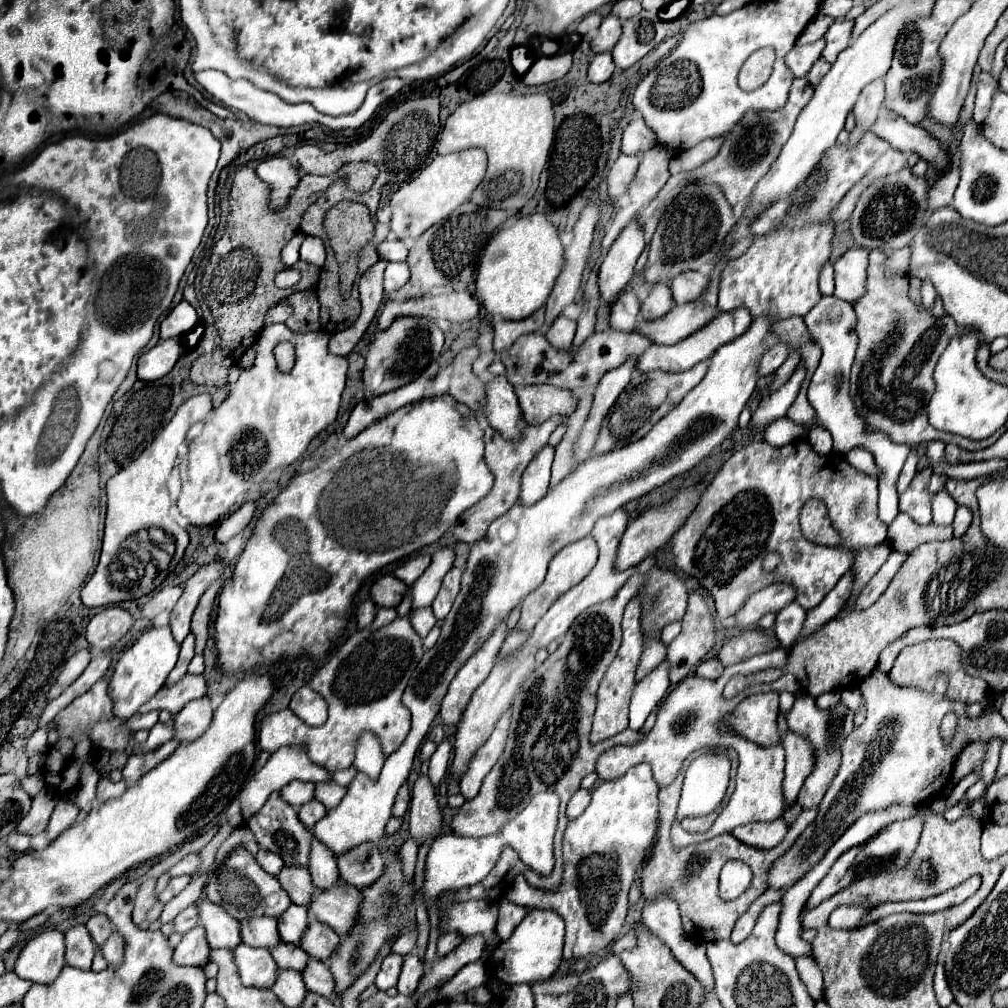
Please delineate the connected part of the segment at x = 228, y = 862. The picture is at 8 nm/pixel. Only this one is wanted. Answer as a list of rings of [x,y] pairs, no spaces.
[[[235,848],[219,866],[209,874],[209,880],[205,884],[205,898],[223,906],[233,918],[251,918],[251,916],[275,916],[279,918],[287,906],[291,904],[291,898],[281,888],[279,880],[271,874],[267,874],[255,860],[251,852],[245,848]]]

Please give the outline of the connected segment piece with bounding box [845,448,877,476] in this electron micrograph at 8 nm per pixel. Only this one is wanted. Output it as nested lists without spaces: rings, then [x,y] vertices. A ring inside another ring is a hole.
[[[855,448],[855,450],[851,450],[847,456],[845,456],[857,470],[861,470],[861,472],[865,472],[865,474],[871,474],[871,476],[877,476],[875,472],[875,462],[873,462],[873,456],[871,456],[871,452],[867,452],[867,450],[863,450],[863,448]]]

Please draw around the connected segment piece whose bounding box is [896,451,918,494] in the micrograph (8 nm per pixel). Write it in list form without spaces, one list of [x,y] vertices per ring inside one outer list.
[[[912,451],[907,457],[903,469],[901,470],[898,482],[896,484],[897,492],[903,493],[909,486],[917,472],[918,455],[916,451]]]

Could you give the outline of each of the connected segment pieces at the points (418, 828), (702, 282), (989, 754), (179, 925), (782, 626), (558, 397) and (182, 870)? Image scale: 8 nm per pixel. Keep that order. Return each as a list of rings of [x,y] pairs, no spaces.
[[[419,774],[411,790],[411,806],[409,806],[411,836],[417,842],[423,842],[425,838],[439,834],[441,824],[443,824],[443,814],[435,798],[435,786],[431,786],[427,774]]]
[[[683,272],[683,274],[677,274],[669,288],[673,292],[673,298],[677,304],[681,302],[689,302],[689,300],[695,300],[707,286],[709,282],[709,276],[707,274],[701,274],[701,272]]]
[[[993,738],[987,742],[986,757],[980,772],[987,786],[990,786],[994,781],[1002,744],[1003,742],[999,738]]]
[[[189,906],[185,908],[181,914],[177,914],[177,918],[173,920],[173,926],[175,926],[175,932],[179,934],[185,934],[187,930],[191,930],[193,926],[197,926],[197,906]]]
[[[791,602],[781,612],[777,612],[775,636],[785,650],[789,650],[795,644],[803,622],[805,622],[805,610],[803,606],[799,606],[799,602]]]
[[[549,384],[517,386],[515,394],[519,398],[523,420],[527,424],[541,424],[553,414],[569,416],[577,406],[577,398],[573,396],[571,390],[561,390]]]
[[[187,854],[187,858],[183,858],[183,860],[181,860],[181,862],[177,862],[175,866],[171,866],[171,870],[167,870],[165,874],[169,874],[169,876],[191,874],[197,866],[199,866],[199,858],[197,858],[195,854]]]

